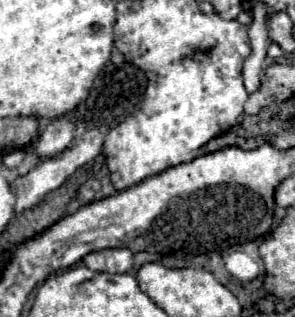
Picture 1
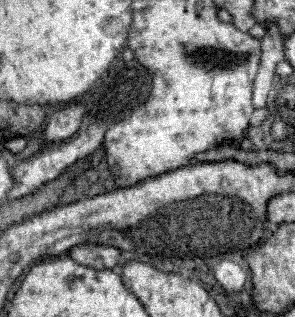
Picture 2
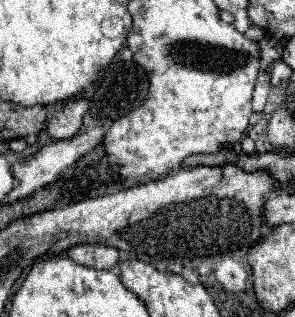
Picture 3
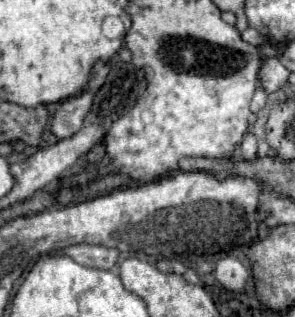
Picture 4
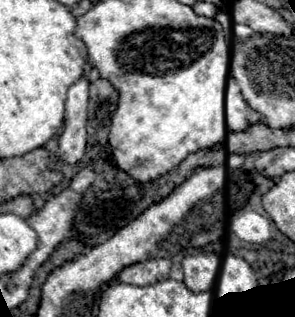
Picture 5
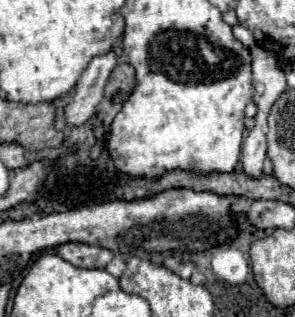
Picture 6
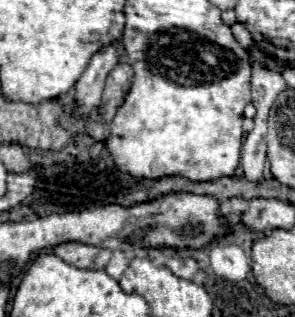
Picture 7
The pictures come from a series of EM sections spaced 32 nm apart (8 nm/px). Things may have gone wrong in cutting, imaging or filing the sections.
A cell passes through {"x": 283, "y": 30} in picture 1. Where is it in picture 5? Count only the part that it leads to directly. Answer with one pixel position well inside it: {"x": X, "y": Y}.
{"x": 260, "y": 17}

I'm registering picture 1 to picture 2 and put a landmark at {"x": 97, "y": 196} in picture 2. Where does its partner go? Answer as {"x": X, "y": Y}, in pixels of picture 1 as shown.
{"x": 102, "y": 202}

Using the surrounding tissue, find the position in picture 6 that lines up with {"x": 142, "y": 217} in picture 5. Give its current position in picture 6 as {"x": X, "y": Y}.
{"x": 105, "y": 203}

